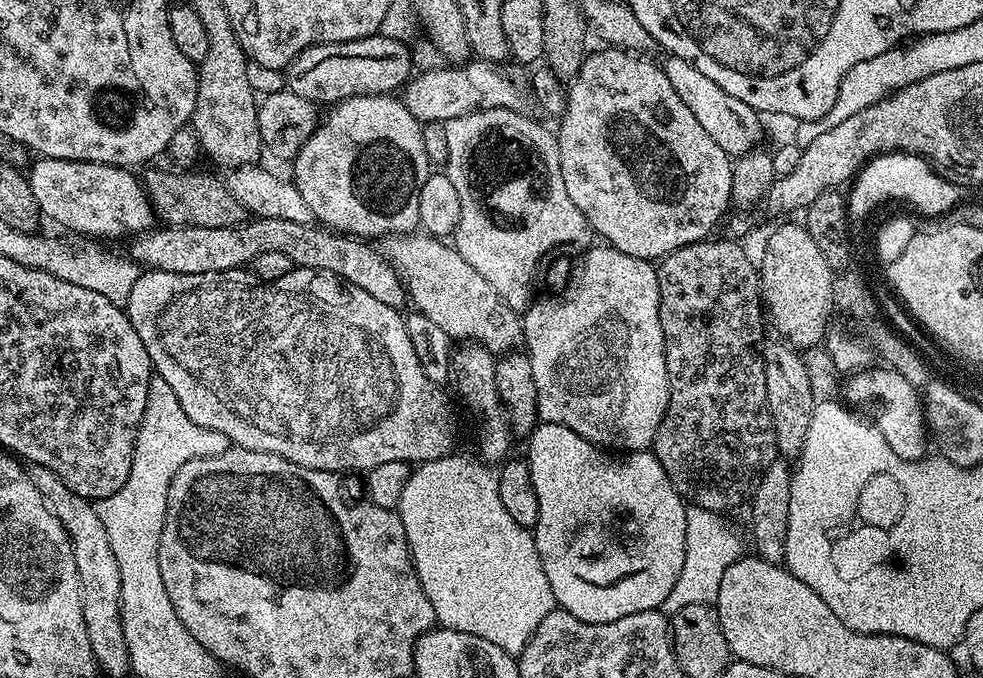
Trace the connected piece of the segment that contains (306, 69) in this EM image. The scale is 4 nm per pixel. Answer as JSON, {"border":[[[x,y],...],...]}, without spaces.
{"border":[[[377,34],[337,44],[315,44],[312,48],[302,50],[288,63],[286,88],[301,98],[312,100],[317,106],[339,104],[340,101],[349,100],[355,96],[392,94],[403,89],[406,81],[413,75],[412,56],[408,53],[408,49],[410,48],[407,43],[396,40],[389,34]]]}

